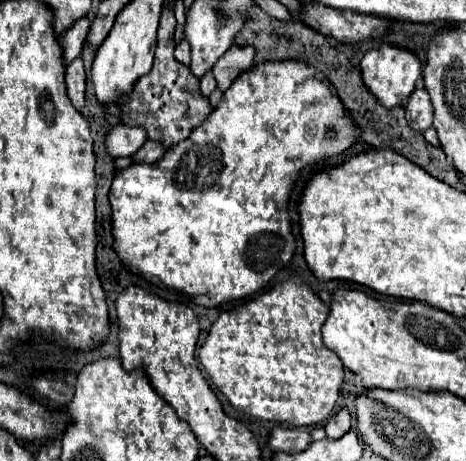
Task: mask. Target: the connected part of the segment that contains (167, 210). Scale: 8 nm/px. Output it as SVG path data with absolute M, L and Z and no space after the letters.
M275 61L245 71L191 137L171 147L157 163L133 163L115 175L109 191L115 253L133 275L183 291L203 307L265 289L295 251L287 205L299 171L341 155L359 139L357 125L347 115L325 75L305 63Z

